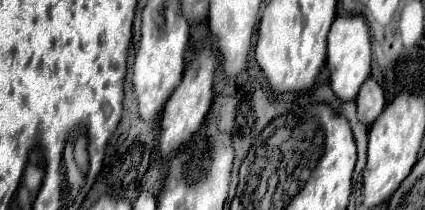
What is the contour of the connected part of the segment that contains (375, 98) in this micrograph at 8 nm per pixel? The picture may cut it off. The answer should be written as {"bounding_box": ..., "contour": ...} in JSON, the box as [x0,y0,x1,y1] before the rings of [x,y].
{"bounding_box":[355,77,385,125],"contour":[[[369,77],[367,83],[363,83],[363,87],[359,89],[359,95],[357,95],[355,103],[357,103],[359,119],[365,125],[371,125],[385,107],[385,93],[383,93],[381,85],[375,79]]]}

